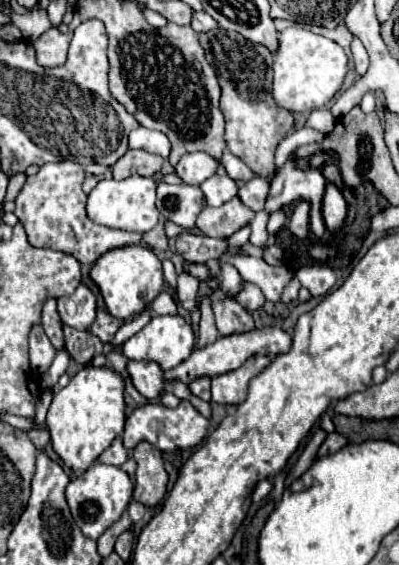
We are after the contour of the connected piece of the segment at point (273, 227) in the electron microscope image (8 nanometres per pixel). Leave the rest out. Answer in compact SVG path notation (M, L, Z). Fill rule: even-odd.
M283 210L273 212L271 218L269 218L269 222L267 222L267 232L269 234L277 234L285 226L285 222L287 222L287 218L285 218L285 212Z

